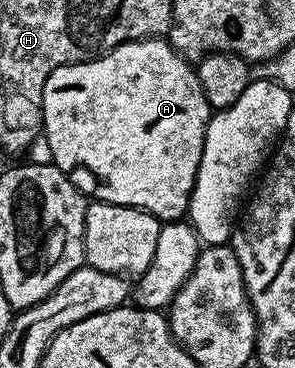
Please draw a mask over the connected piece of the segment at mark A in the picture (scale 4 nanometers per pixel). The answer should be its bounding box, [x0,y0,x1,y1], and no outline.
[43,38,211,222]

